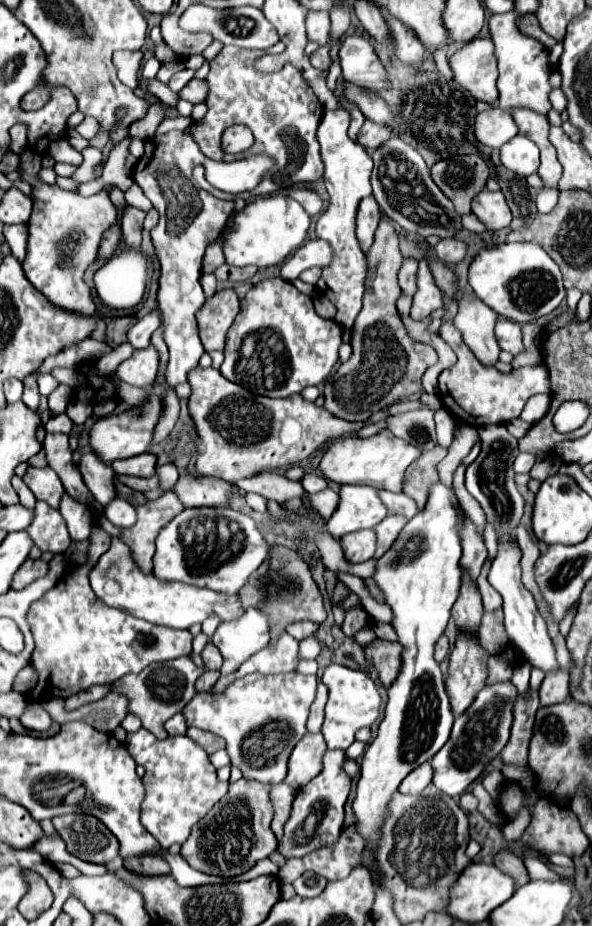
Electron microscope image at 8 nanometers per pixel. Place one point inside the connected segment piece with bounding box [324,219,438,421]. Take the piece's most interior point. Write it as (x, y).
(386, 365)

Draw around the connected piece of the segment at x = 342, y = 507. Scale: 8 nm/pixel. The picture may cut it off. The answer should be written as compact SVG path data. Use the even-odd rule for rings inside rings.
M342 485L340 503L334 515L328 519L328 533L338 539L346 533L360 529L374 529L386 515L386 507L378 499L378 493L372 487L362 485Z

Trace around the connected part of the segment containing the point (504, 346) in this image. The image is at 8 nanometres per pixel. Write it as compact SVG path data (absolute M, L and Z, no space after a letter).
M498 317L496 321L496 339L500 343L502 351L508 351L512 355L524 353L524 343L522 343L522 329L518 323Z

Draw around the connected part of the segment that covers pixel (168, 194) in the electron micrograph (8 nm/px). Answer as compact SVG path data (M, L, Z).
M188 131L154 135L146 141L146 153L140 157L132 171L134 183L144 191L154 209L160 213L160 223L152 229L152 243L160 263L158 309L164 325L164 341L170 351L166 381L172 387L186 381L188 371L198 365L198 359L204 353L194 317L206 299L200 287L202 255L206 247L220 235L228 217L234 213L234 201L216 199L194 181L192 171L196 165L200 165L194 149L196 143Z

